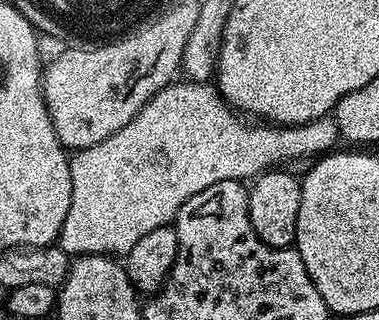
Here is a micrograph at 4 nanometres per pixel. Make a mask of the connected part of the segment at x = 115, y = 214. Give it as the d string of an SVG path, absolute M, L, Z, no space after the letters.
M177 79L164 85L147 104L115 135L107 135L95 147L78 149L69 162L71 171L71 207L63 219L59 246L70 255L100 253L102 255L128 255L131 247L155 231L155 227L173 225L177 213L191 195L199 195L211 183L224 181L248 182L274 167L286 163L313 159L338 148L337 120L331 115L311 119L302 125L270 127L265 123L250 123L242 119L221 98L216 84Z

